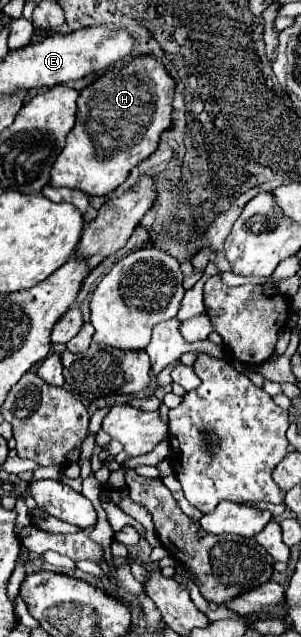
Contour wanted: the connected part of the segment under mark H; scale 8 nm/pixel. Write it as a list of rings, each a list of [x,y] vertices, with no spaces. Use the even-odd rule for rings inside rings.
[[[139,55],[107,69],[79,93],[77,121],[51,169],[51,185],[79,189],[87,195],[107,195],[117,189],[129,171],[157,149],[161,133],[171,127],[173,91],[175,81],[163,61],[153,55]]]

